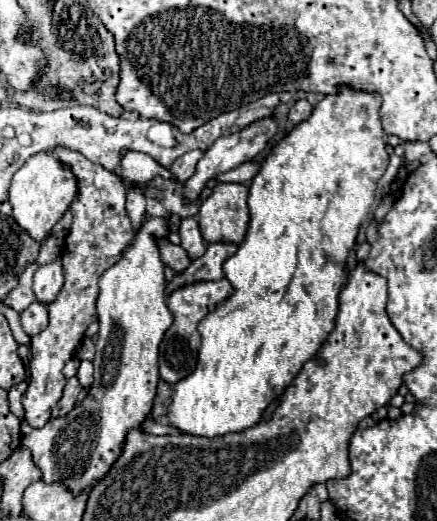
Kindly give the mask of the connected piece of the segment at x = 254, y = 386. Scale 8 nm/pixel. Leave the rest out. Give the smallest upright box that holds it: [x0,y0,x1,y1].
[170,86,388,436]

